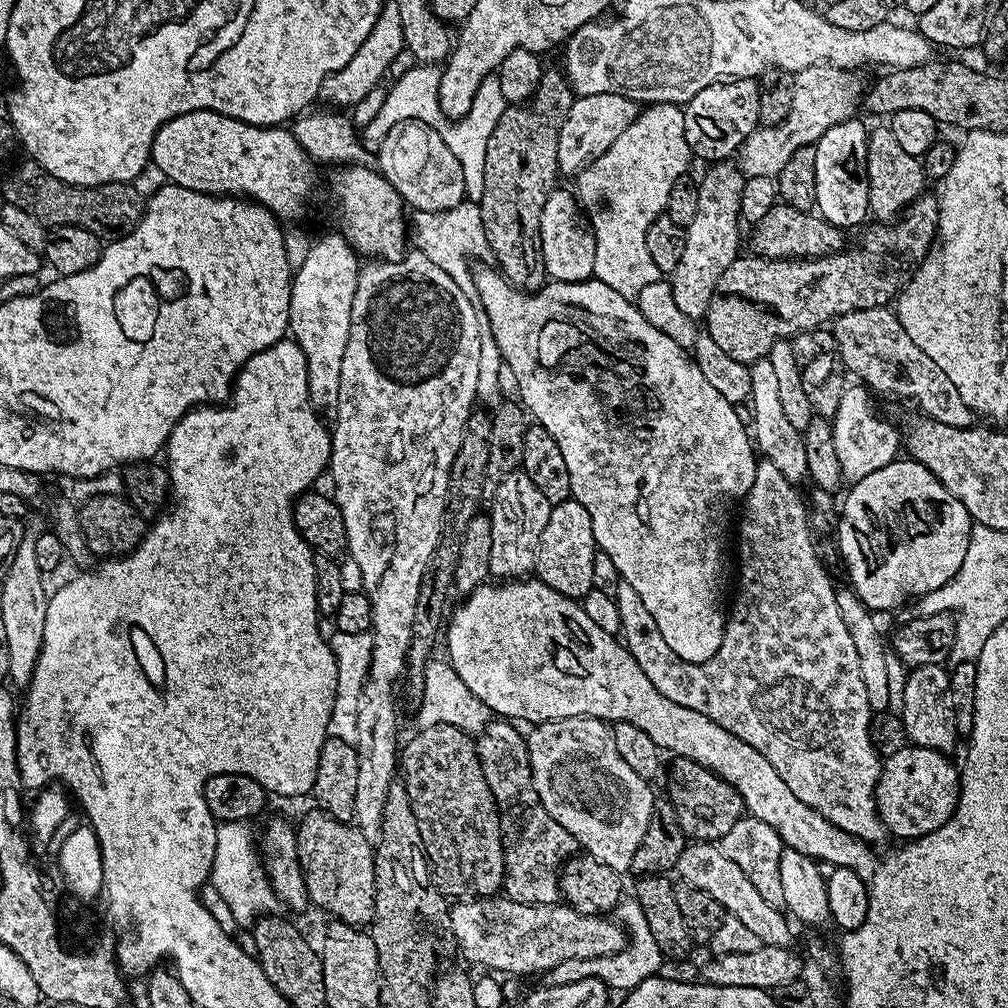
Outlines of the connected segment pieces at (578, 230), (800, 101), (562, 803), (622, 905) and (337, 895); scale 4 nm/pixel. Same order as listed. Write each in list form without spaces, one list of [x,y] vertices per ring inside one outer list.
[[[558,186],[554,188],[542,208],[539,222],[540,245],[542,246],[544,269],[549,279],[576,282],[589,280],[594,274],[594,254],[597,253],[595,229],[589,217],[583,214],[577,195]]]
[[[815,64],[795,73],[792,82],[790,114],[780,124],[757,127],[744,139],[738,153],[738,167],[745,177],[771,176],[776,178],[782,166],[799,147],[815,145],[817,140],[830,130],[830,126],[841,124],[857,115],[856,107],[861,107],[866,82],[859,71],[839,68],[833,64]]]
[[[575,716],[561,720],[546,720],[535,725],[531,733],[527,733],[528,757],[530,770],[534,778],[534,790],[538,790],[538,798],[542,806],[575,838],[577,845],[587,855],[593,856],[599,864],[610,866],[615,872],[624,874],[632,867],[634,850],[638,850],[638,842],[642,842],[642,834],[646,834],[646,826],[650,826],[652,817],[652,784],[643,780],[630,766],[618,749],[614,747],[612,729],[605,721],[593,716]]]
[[[635,898],[621,899],[614,910],[614,916],[628,933],[628,945],[625,945],[618,955],[595,956],[592,959],[571,959],[560,962],[558,966],[552,968],[548,973],[549,985],[566,985],[578,980],[584,980],[584,978],[596,977],[604,981],[609,989],[613,991],[629,992],[640,985],[646,977],[657,973],[658,968],[646,962],[661,963],[663,956],[658,950],[649,923],[646,922],[646,916],[642,913],[642,906],[639,906]]]
[[[323,810],[315,811],[306,813],[300,824],[295,825],[296,853],[309,901],[344,924],[371,925],[376,897],[373,845],[351,823],[338,820]]]

